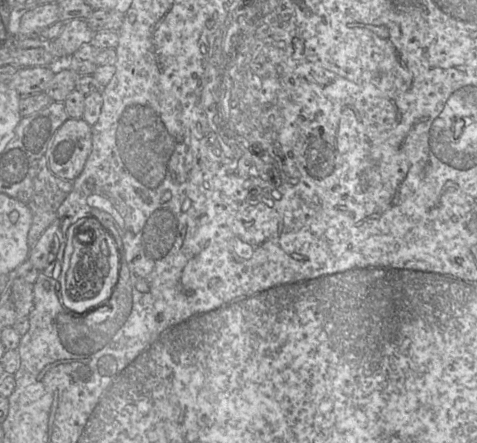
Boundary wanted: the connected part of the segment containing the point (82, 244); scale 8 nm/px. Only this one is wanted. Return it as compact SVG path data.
M58 210L53 223L30 248L28 259L40 271L39 273L50 276L60 284L60 295L68 309L74 312L85 312L111 296L113 287L119 279L120 255L114 238L99 220L94 217L87 218L82 221L82 229L77 229L78 226L66 224L66 218L60 218Z

